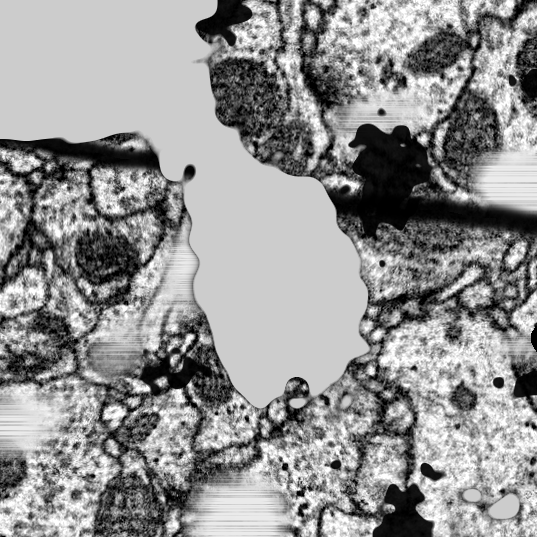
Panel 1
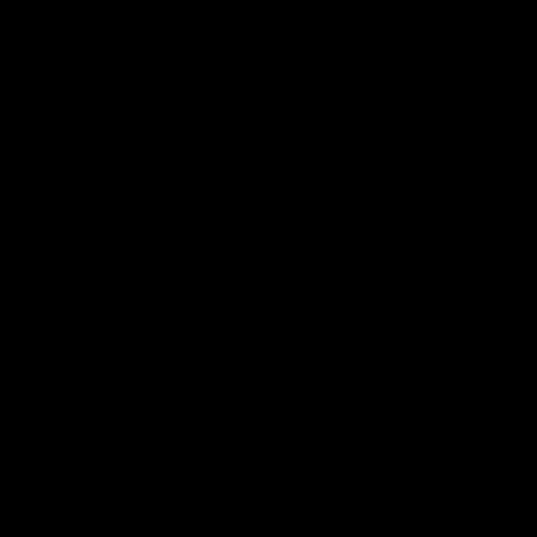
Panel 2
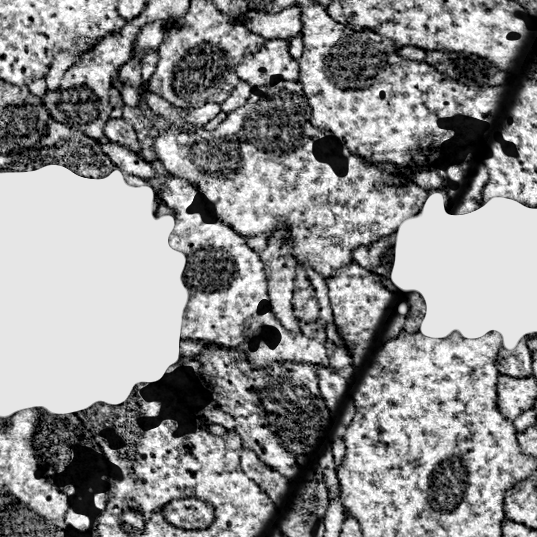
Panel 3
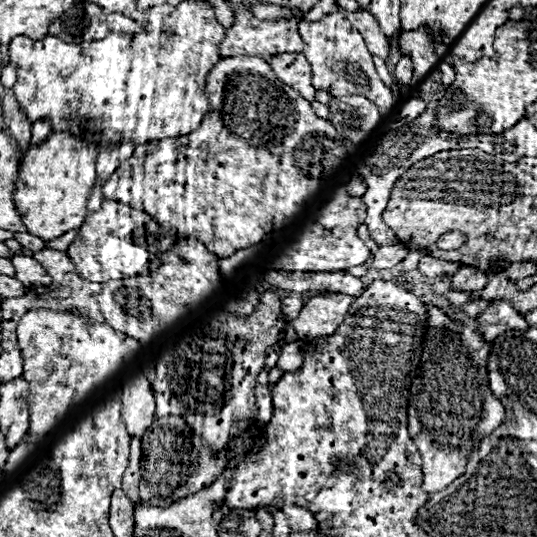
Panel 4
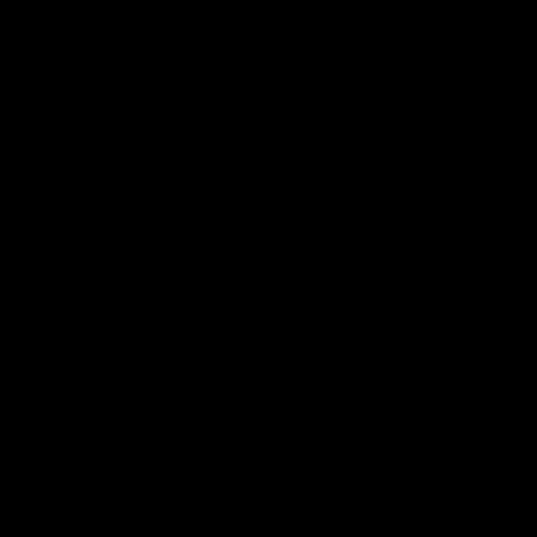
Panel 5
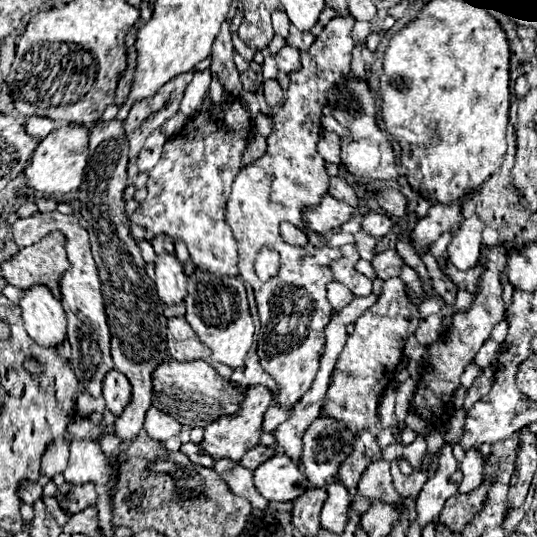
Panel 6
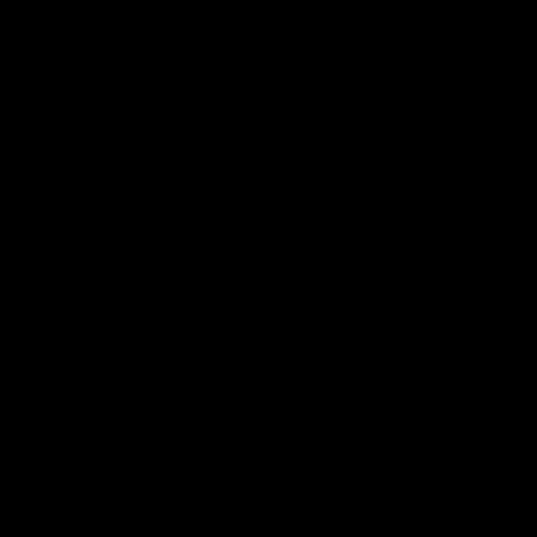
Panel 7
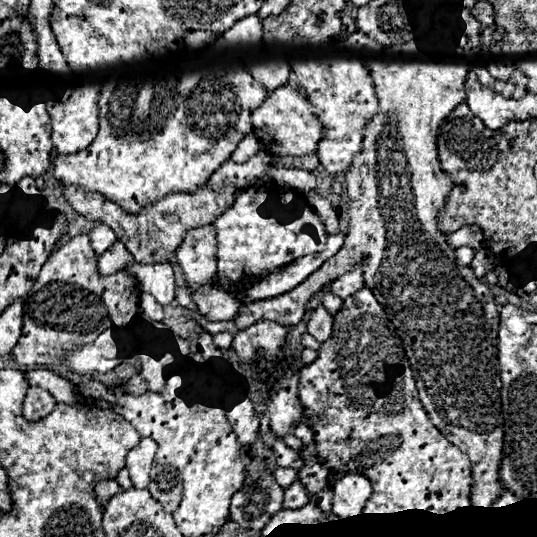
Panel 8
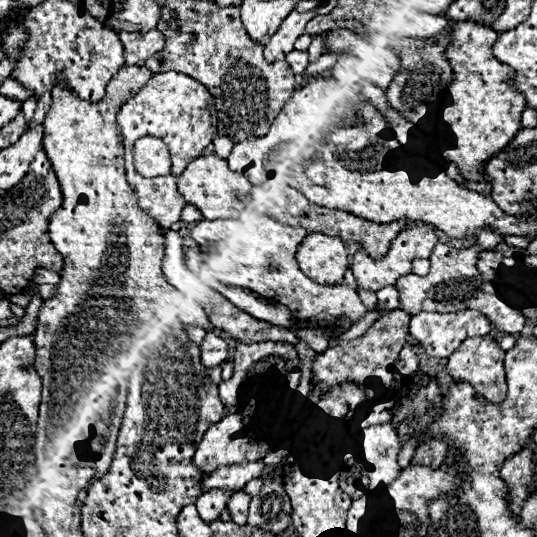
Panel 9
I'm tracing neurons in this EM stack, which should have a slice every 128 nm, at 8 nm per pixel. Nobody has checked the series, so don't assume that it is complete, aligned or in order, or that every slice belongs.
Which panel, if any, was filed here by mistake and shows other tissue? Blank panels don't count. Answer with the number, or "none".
6

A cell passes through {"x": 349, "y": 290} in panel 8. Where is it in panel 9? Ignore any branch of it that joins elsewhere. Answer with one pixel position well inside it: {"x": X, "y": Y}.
{"x": 193, "y": 314}

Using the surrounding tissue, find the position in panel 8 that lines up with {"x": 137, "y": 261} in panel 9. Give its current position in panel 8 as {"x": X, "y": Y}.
{"x": 375, "y": 217}

